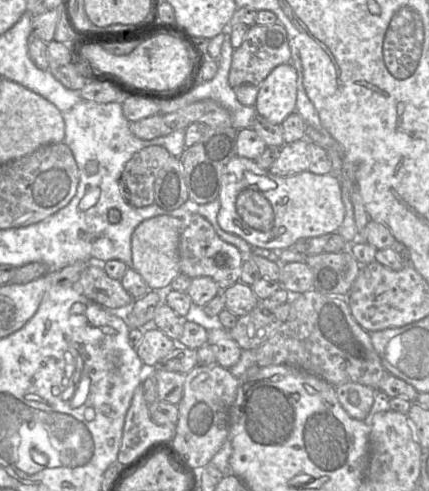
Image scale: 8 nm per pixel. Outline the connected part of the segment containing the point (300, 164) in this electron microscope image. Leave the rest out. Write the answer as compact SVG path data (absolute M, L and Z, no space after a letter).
M304 138L283 144L279 157L268 170L279 177L289 177L307 171L309 168L309 143L310 141Z

